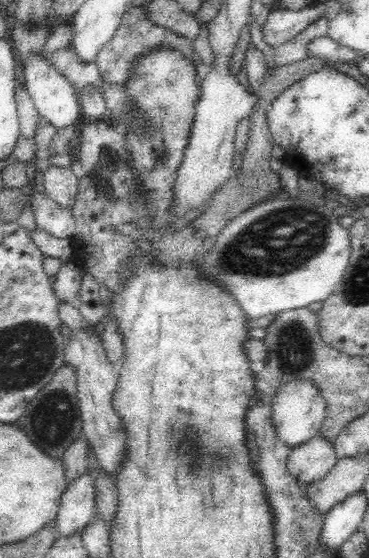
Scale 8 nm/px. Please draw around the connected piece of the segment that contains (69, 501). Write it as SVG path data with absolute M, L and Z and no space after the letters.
M85 471L65 486L61 495L56 527L60 535L71 536L80 532L96 514L96 472Z

